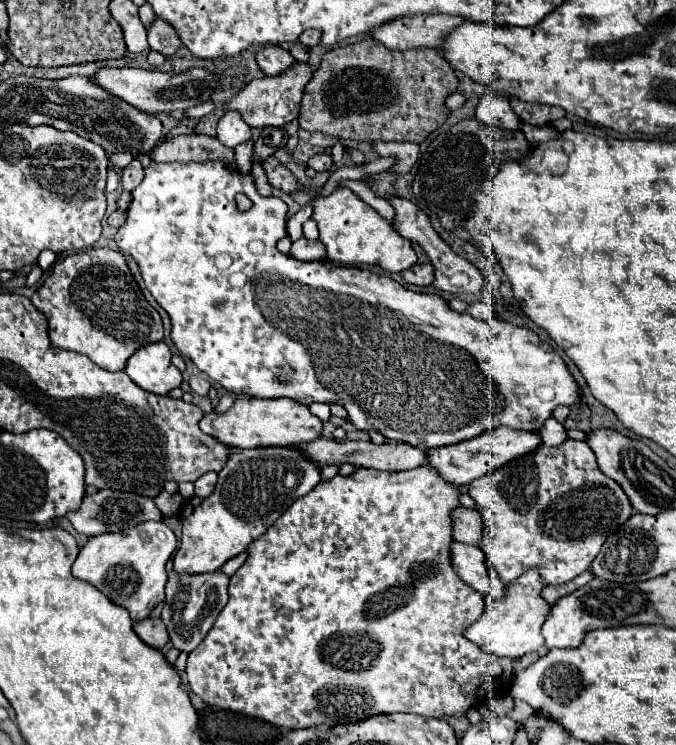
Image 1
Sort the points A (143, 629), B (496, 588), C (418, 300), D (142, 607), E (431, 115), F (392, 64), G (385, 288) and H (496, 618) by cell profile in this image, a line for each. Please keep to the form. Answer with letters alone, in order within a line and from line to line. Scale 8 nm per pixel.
A
B
C G
D
E F
H

